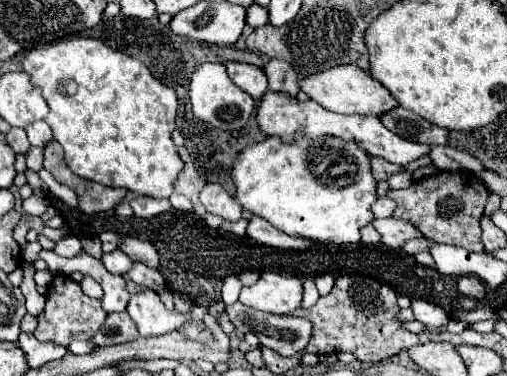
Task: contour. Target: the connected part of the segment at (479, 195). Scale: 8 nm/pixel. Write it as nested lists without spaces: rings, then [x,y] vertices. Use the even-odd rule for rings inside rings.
[[[435,173],[413,181],[407,189],[387,191],[387,197],[397,203],[395,219],[405,219],[415,225],[427,239],[435,243],[457,245],[473,253],[483,251],[479,219],[483,215],[489,191],[473,173]]]

